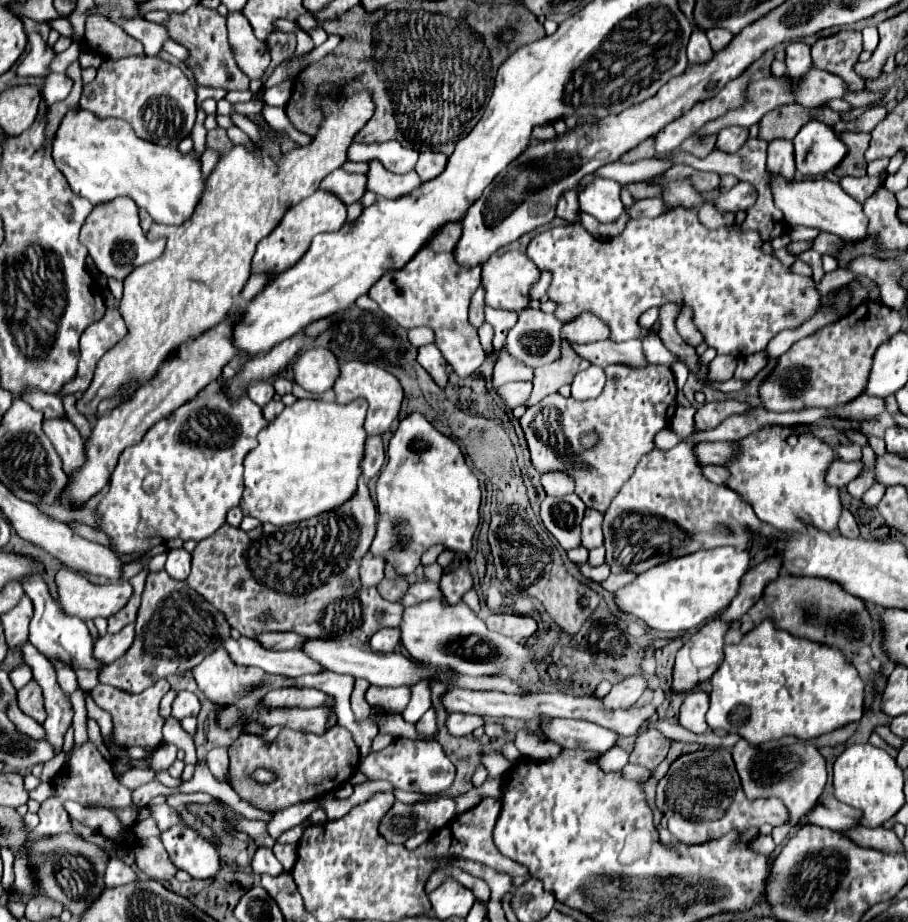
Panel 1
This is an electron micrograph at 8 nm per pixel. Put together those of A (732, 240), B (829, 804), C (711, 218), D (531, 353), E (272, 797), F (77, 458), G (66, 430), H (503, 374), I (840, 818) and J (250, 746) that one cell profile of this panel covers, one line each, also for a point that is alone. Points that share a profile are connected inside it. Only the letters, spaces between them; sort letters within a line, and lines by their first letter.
A
B I
C
D
E J
F G
H

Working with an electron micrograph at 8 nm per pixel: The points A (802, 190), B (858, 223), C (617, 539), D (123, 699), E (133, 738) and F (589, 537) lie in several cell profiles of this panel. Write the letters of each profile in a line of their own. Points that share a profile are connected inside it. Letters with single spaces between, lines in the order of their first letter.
A B
C
D E
F

